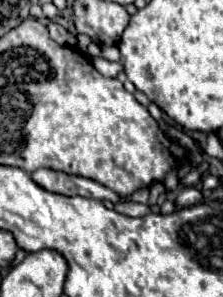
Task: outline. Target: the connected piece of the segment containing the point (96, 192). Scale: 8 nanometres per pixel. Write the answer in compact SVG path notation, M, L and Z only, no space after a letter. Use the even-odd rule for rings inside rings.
M37 169L31 173L31 179L41 185L43 189L59 195L81 195L81 197L93 197L99 201L111 201L111 203L123 203L131 201L129 197L121 197L115 191L107 189L105 185L79 177L79 175L69 175L63 171L53 171L53 169Z

